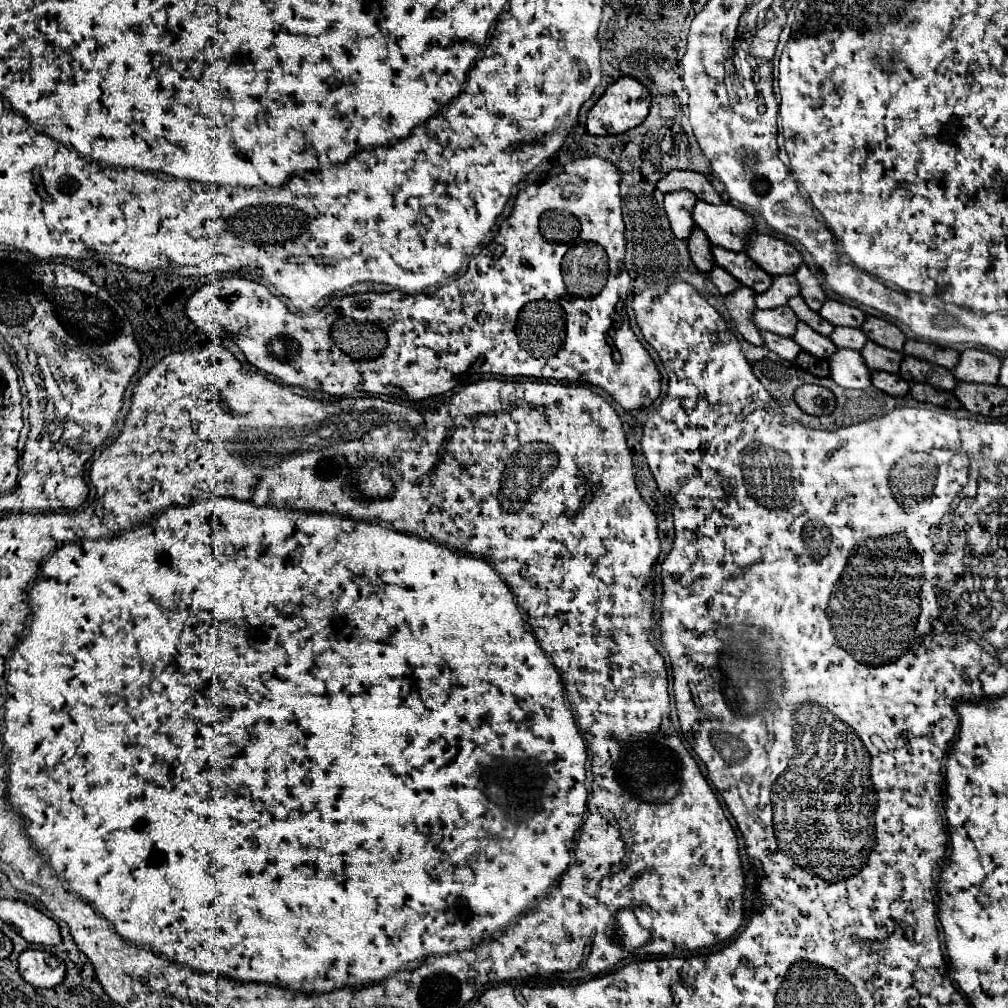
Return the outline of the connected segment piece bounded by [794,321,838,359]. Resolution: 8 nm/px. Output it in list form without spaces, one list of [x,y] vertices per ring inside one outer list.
[[[798,323],[796,327],[796,335],[794,335],[794,341],[810,355],[814,357],[820,357],[820,359],[830,359],[838,347],[824,335],[820,333],[814,333],[814,329],[810,329],[806,323]]]

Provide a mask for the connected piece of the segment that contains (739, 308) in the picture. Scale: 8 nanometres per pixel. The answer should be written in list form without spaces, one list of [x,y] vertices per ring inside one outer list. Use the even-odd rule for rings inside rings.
[[[740,287],[738,291],[734,291],[726,297],[726,307],[732,315],[736,329],[742,333],[742,337],[752,345],[764,345],[760,331],[752,321],[754,311],[756,311],[754,297],[756,297],[756,293],[750,287]]]

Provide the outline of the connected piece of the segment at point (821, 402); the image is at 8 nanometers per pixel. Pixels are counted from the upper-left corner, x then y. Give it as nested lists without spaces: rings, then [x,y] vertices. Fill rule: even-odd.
[[[802,385],[794,395],[798,407],[808,415],[830,415],[836,407],[834,393],[820,385]]]

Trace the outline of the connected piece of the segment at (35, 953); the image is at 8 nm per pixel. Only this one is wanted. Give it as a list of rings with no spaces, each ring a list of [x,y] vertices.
[[[42,949],[22,951],[18,965],[24,981],[34,987],[56,987],[58,983],[62,983],[66,973],[64,961]]]

